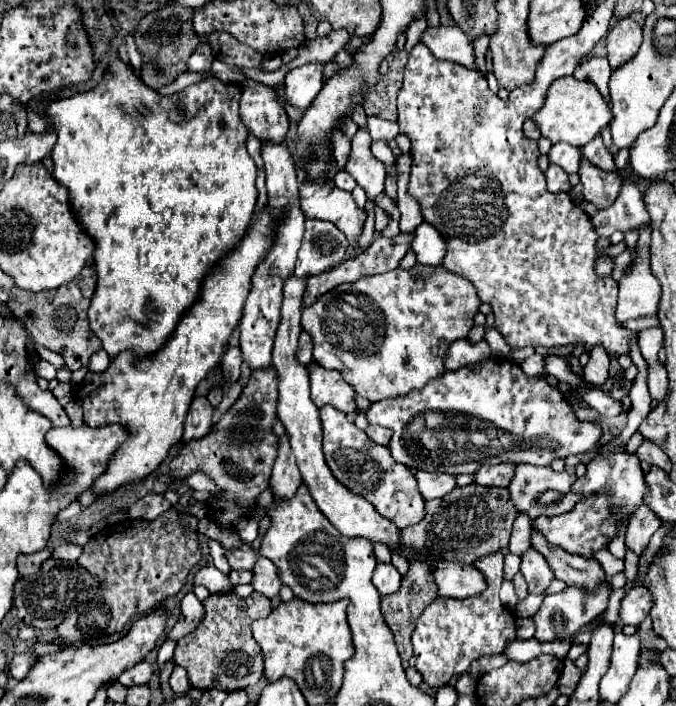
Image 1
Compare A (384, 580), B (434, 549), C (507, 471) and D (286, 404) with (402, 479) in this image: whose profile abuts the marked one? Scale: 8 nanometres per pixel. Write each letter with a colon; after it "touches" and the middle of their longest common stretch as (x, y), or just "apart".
A: apart
B: touches (417, 522)
C: apart
D: touches (343, 484)

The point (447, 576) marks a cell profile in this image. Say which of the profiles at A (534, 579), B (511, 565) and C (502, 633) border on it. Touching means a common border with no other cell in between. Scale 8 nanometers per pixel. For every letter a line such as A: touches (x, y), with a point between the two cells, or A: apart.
A: apart
B: apart
C: touches (470, 595)

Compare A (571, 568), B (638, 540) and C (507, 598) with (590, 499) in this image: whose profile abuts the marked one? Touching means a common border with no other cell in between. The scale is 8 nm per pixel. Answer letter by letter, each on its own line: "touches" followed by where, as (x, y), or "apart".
A: touches (559, 545)
B: touches (636, 507)
C: apart

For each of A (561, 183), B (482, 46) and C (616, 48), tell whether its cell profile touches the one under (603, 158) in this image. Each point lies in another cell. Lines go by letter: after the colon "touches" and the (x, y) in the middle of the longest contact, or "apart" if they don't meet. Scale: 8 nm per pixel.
A: apart
B: apart
C: apart

